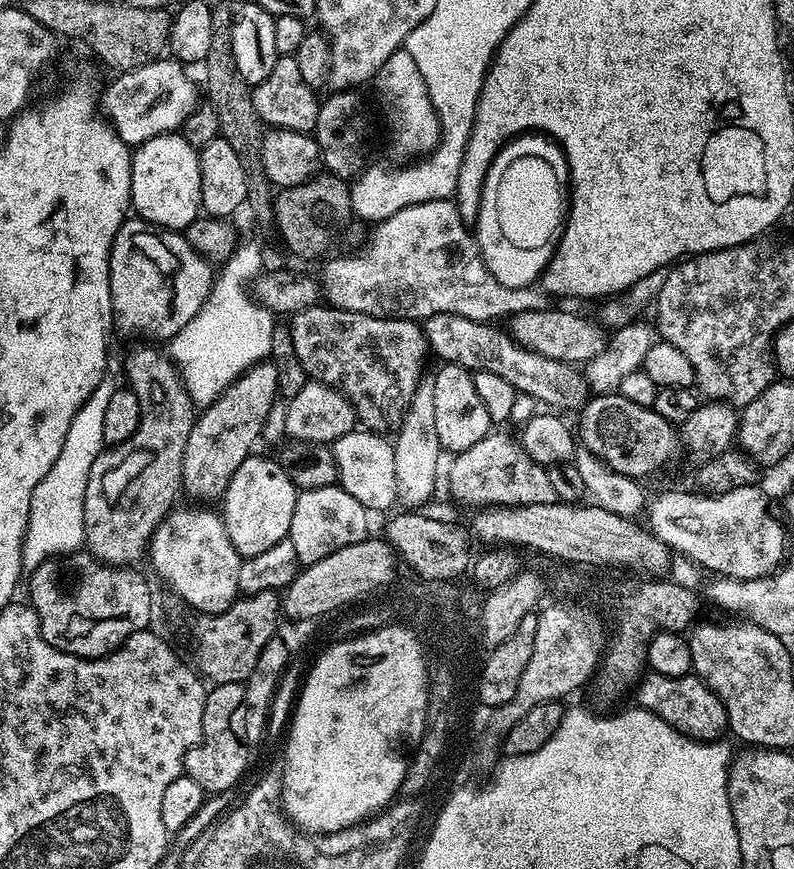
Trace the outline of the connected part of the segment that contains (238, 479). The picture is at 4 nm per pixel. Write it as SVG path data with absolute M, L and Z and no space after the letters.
M249 454L242 466L234 470L234 478L230 478L230 486L226 486L222 497L226 534L241 558L262 554L262 550L274 546L274 542L287 540L298 495L294 482L276 458L256 455Z

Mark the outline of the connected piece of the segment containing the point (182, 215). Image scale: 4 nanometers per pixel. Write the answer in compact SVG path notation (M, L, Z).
M166 132L150 138L132 153L131 207L135 215L158 228L186 230L201 215L200 154L182 134Z

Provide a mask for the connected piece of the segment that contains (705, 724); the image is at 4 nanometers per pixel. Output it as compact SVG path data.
M649 671L641 679L634 689L635 703L644 708L650 714L662 718L662 722L669 724L674 730L678 730L691 740L701 742L716 742L720 735L728 732L728 719L726 718L726 706L695 674L670 678L666 674L658 674Z

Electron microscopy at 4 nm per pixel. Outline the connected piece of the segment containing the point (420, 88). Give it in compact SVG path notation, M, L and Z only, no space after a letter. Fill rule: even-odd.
M403 50L390 54L390 58L386 58L378 70L374 84L385 92L384 100L392 115L392 140L397 150L416 158L433 152L440 140L440 119L434 110L434 102L428 96L426 82L418 66L414 66L414 58L410 58L410 54Z

